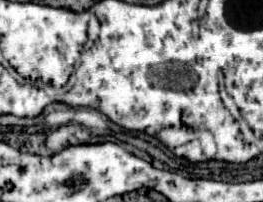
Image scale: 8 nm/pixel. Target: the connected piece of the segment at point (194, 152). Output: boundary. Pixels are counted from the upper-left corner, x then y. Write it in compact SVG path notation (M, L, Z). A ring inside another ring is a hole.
M191 140L191 142L175 148L175 156L187 158L189 162L205 162L205 154L201 150L201 142L199 140Z

